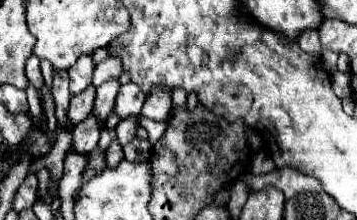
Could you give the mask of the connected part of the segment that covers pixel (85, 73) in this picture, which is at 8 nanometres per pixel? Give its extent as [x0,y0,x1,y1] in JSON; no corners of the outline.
[68,56,94,94]

